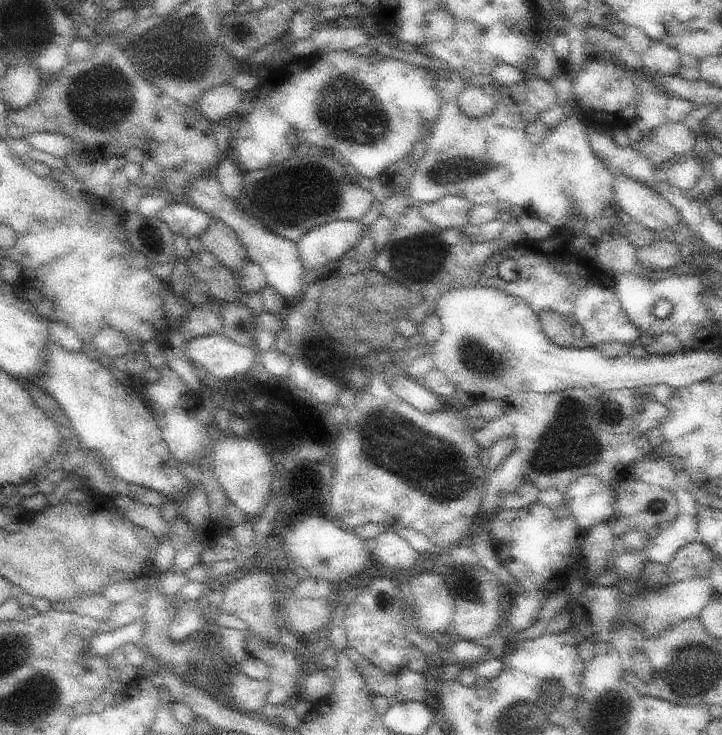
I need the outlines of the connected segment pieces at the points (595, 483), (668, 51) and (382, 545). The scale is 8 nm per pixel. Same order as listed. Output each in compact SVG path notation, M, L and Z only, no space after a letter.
M585 474L575 478L565 490L565 504L569 506L577 528L589 532L597 524L607 524L609 518L615 518L613 500L615 488L621 482L603 484L599 476Z
M653 42L647 52L641 56L643 68L649 70L651 74L661 74L661 76L677 76L681 68L681 54L677 48L665 44L665 42Z
M393 528L383 530L373 542L371 542L371 552L375 554L375 558L379 560L379 566L385 568L403 568L409 570L413 568L413 564L419 562L421 554L415 552L397 532L393 532Z

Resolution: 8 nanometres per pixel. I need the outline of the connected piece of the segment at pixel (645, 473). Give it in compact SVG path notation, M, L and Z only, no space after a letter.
M639 460L633 468L631 468L631 476L637 482L645 482L651 486L659 486L665 490L675 488L675 476L677 472L673 470L673 466L669 464L669 460Z

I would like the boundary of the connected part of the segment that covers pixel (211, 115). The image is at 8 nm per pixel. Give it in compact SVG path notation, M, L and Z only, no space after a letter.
M225 84L215 86L207 92L203 92L197 110L211 122L211 124L223 124L231 114L239 114L243 108L243 96L245 86L237 84Z

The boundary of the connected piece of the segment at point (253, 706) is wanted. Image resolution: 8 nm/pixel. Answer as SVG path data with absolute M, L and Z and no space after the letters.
M241 670L239 672L233 672L235 676L233 682L231 682L231 698L245 710L259 710L261 706L267 706L267 696L271 692L271 676L263 682L257 682L257 680L251 680L249 676L245 676Z

